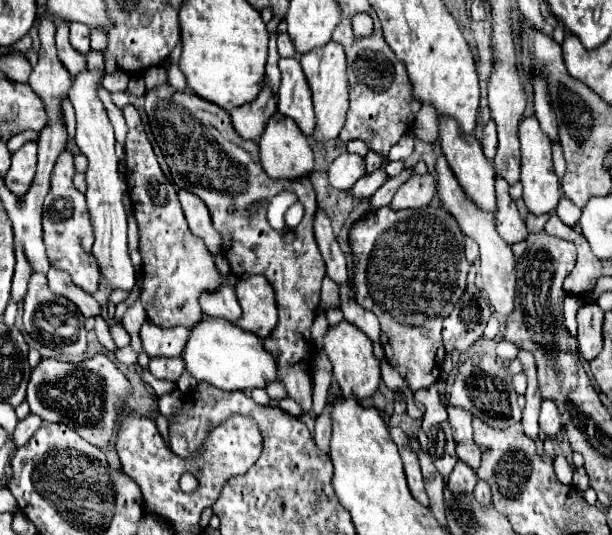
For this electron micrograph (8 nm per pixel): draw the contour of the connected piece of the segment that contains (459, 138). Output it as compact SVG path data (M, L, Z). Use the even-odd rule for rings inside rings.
M440 123L440 145L442 145L442 153L448 159L448 165L452 167L460 187L464 189L464 193L472 199L472 203L476 207L480 207L484 213L490 213L492 217L496 217L498 213L498 199L496 199L496 187L494 187L494 167L490 165L490 161L484 157L482 147L478 145L474 135L464 135L454 123Z

